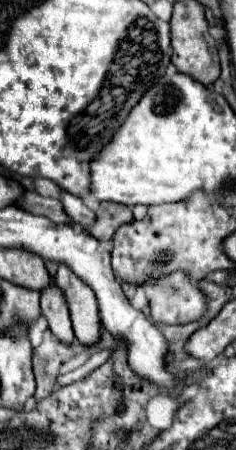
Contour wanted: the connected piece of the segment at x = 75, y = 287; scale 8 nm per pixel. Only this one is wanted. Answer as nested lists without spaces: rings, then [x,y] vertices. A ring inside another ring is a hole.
[[[66,266],[58,268],[54,282],[66,296],[76,340],[82,346],[98,344],[102,334],[100,334],[100,318],[94,292],[80,278],[74,278],[74,274],[66,270]]]

